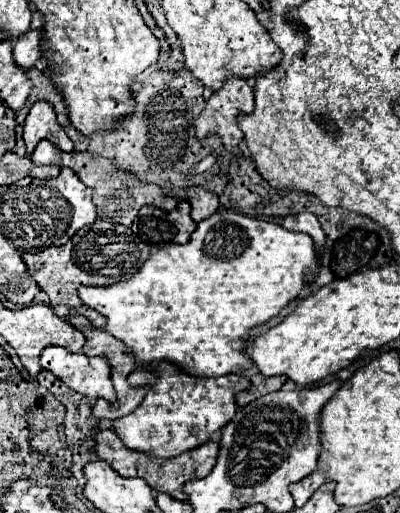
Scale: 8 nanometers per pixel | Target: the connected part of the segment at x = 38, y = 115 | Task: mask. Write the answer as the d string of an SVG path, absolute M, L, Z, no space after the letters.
M36 102L24 122L24 144L26 154L30 156L40 140L50 140L64 152L72 152L74 144L64 132L64 128L58 124L56 112L48 102Z

